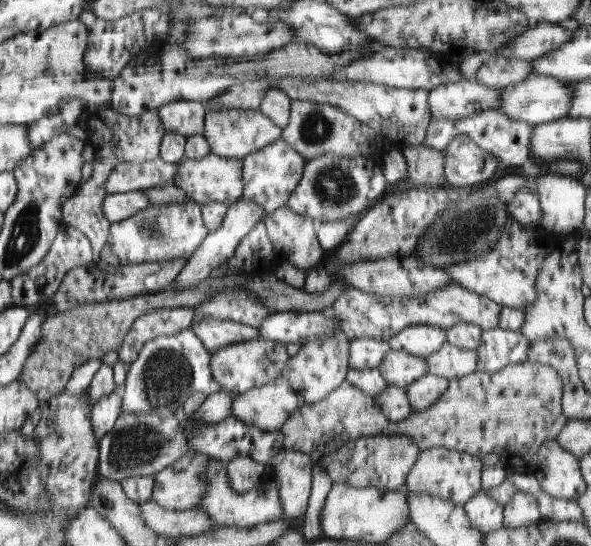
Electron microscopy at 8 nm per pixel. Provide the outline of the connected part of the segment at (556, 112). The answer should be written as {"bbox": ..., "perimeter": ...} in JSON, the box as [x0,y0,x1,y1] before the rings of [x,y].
{"bbox":[499,73,573,125],"perimeter":[[[533,73],[513,87],[507,86],[501,90],[499,108],[503,115],[507,115],[507,117],[511,117],[515,121],[535,125],[569,117],[567,112],[571,110],[571,96],[573,96],[573,89],[567,87],[565,82],[550,75]]]}

